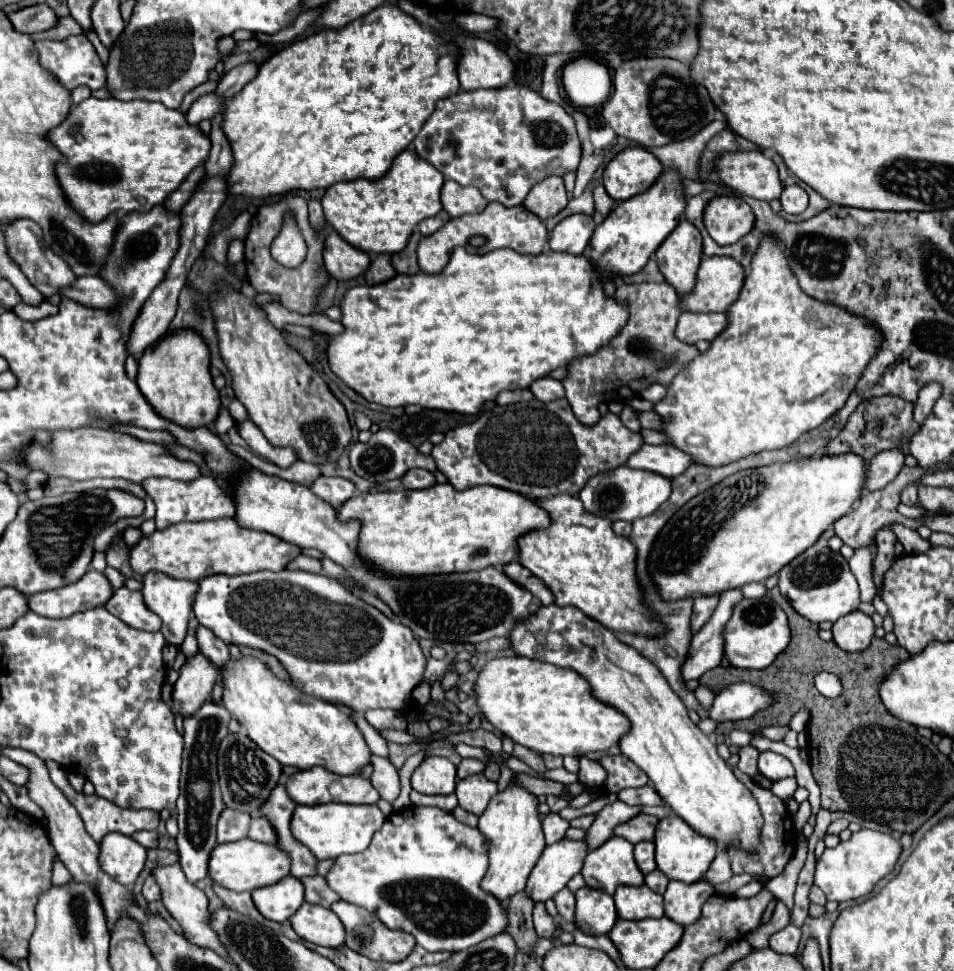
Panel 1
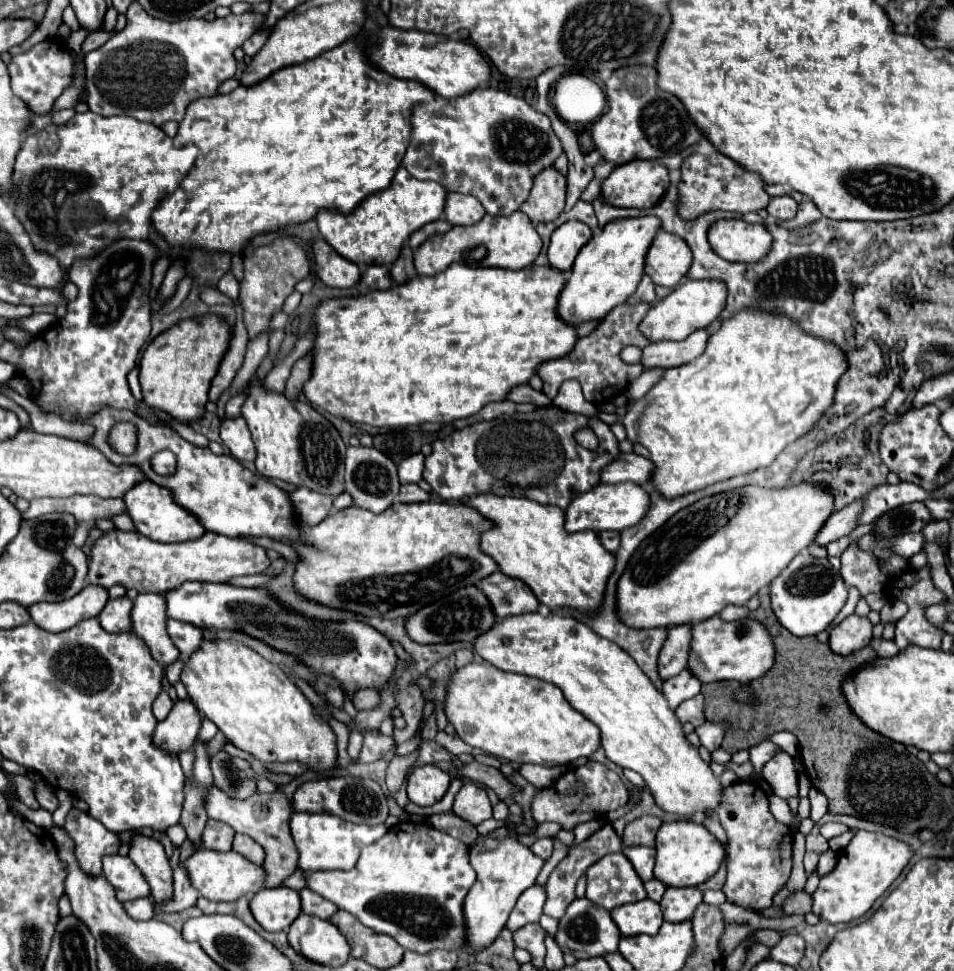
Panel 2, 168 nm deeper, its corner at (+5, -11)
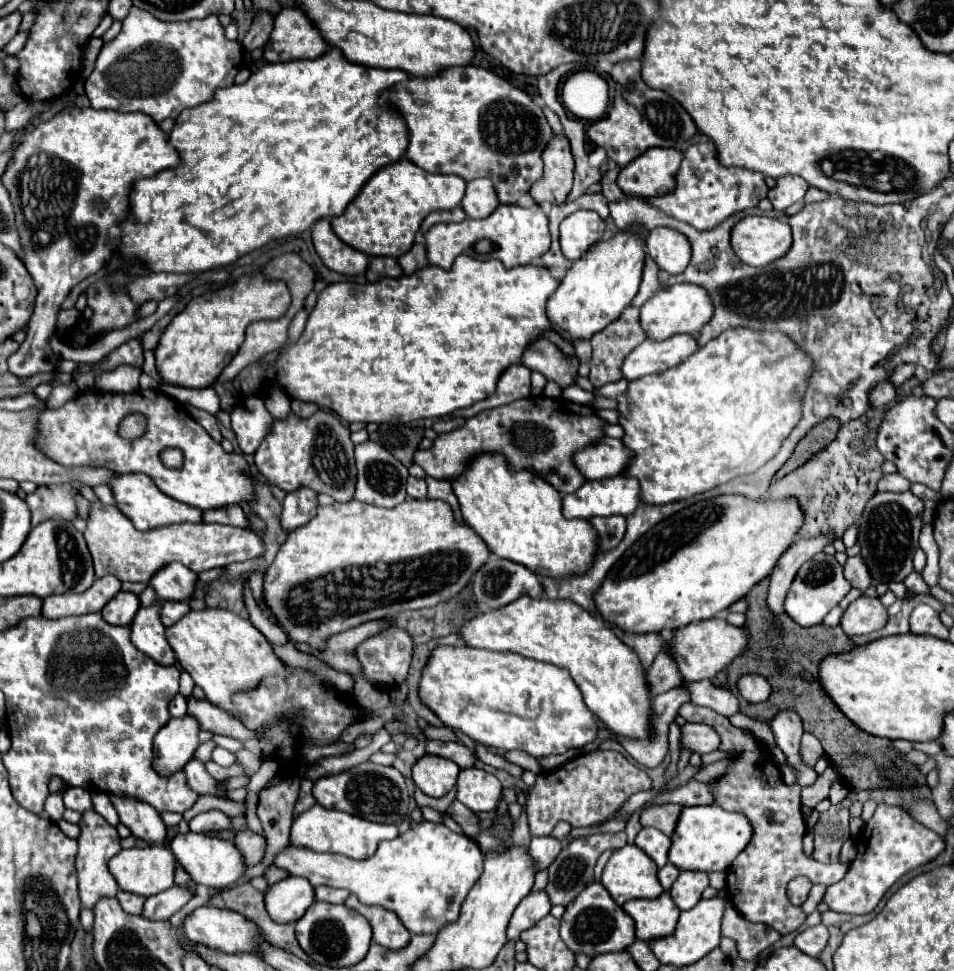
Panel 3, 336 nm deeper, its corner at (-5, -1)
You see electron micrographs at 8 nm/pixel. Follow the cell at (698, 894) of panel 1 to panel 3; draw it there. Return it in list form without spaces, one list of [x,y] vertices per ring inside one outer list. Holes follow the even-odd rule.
[[[681,871],[669,895],[673,897],[679,909],[693,909],[707,887],[709,887],[709,875],[705,871]]]

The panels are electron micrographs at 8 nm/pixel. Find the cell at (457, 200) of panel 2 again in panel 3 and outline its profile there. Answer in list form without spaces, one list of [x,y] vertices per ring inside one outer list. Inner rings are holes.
[[[473,179],[467,183],[465,197],[461,201],[463,211],[471,219],[489,217],[499,205],[497,193],[493,191],[493,181],[489,179]]]

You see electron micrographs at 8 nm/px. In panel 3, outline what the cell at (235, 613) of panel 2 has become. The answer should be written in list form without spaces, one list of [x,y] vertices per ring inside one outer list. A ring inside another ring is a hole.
[[[169,563],[149,579],[149,585],[155,589],[159,599],[187,601],[195,591],[195,581],[197,573],[189,571],[183,563]]]

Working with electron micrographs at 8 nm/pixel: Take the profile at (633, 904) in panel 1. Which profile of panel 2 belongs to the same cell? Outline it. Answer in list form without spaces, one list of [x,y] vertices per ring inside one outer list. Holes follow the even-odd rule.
[[[651,899],[619,905],[611,911],[611,917],[625,937],[641,933],[655,935],[663,923],[663,913],[659,903]]]

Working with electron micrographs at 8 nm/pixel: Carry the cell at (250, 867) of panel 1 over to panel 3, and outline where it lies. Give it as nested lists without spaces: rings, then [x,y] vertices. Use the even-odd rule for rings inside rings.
[[[179,833],[169,841],[169,849],[173,851],[177,863],[193,877],[197,885],[205,885],[211,889],[223,889],[233,885],[245,871],[245,863],[241,863],[241,851],[227,841],[219,837],[209,837],[203,833]]]

